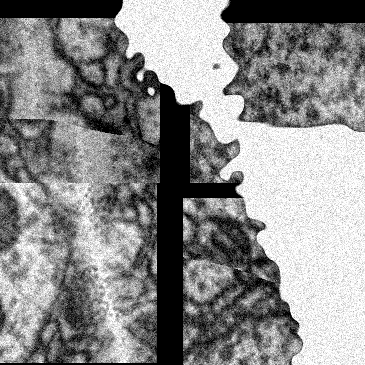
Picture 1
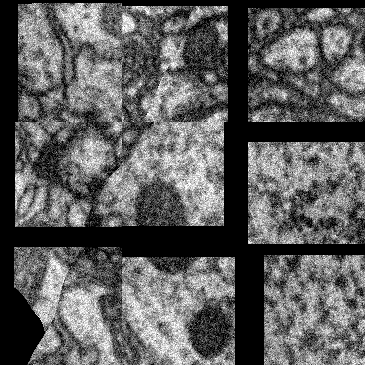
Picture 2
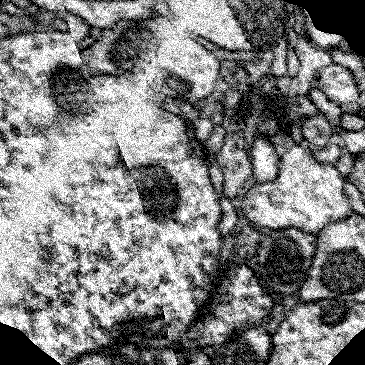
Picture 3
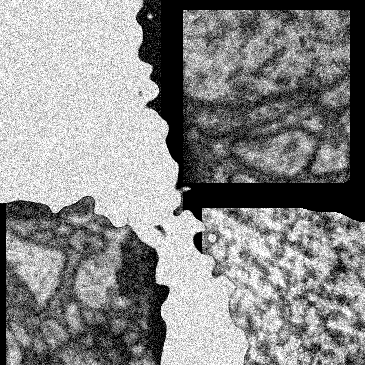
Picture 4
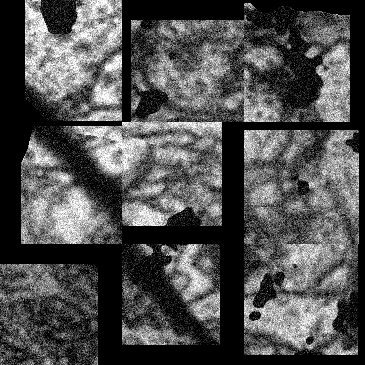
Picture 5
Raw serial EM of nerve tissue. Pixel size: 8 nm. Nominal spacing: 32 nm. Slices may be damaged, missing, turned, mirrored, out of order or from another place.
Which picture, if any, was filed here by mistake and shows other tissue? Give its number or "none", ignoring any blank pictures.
5

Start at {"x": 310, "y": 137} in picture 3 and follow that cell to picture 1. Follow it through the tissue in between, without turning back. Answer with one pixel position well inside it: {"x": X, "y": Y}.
{"x": 91, "y": 106}

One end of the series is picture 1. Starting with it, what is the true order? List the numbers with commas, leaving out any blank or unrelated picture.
1, 4, 2, 3

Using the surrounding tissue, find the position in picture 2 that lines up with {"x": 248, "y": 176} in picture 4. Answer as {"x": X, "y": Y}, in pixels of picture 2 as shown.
{"x": 273, "y": 30}

